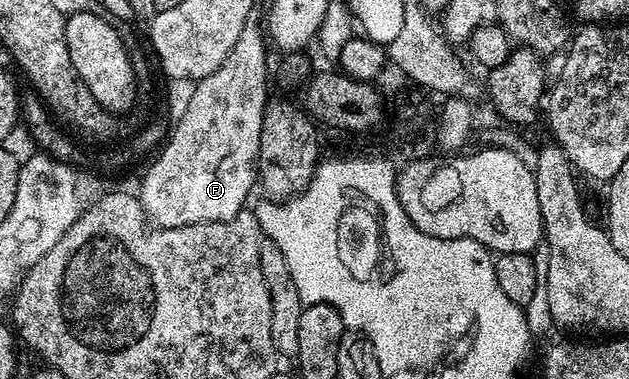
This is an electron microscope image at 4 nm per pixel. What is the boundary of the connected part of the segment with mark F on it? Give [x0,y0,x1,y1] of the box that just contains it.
[138,17,270,227]

